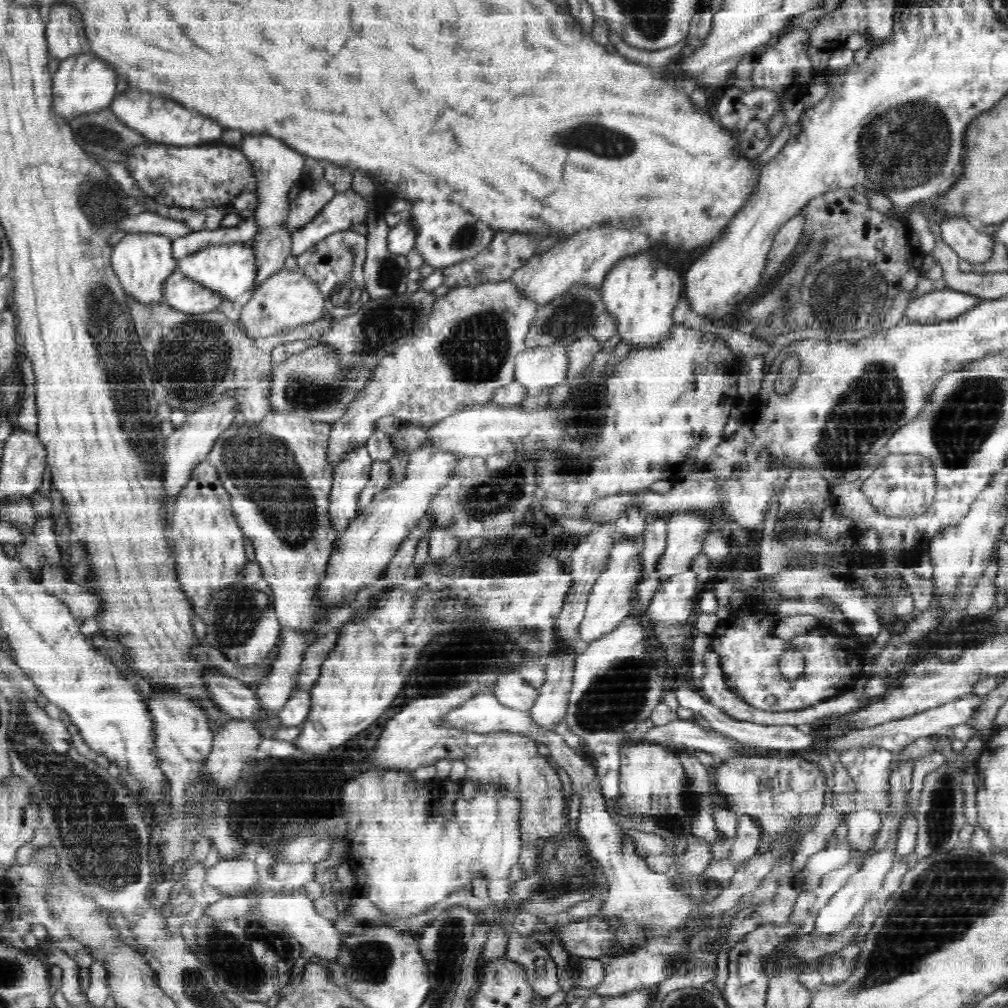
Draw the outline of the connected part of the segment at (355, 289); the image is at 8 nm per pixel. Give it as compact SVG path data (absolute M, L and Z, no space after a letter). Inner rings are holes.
M350 230L336 232L298 256L297 264L300 270L318 287L320 294L325 296L329 318L341 319L358 314L371 300L365 287L366 256L368 256L368 235Z

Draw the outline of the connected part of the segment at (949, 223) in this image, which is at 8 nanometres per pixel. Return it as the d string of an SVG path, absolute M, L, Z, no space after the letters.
M944 214L939 219L941 235L968 262L986 262L992 254L994 241L984 232L974 229L965 216Z

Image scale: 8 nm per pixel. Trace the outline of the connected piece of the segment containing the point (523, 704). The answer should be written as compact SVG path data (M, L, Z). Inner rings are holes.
M516 670L499 672L492 690L501 704L526 711L532 708L538 698L538 690L534 689L531 684L524 682Z

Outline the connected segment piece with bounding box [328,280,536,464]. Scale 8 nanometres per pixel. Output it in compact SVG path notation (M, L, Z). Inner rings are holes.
M508 280L502 282L486 282L476 287L456 287L450 289L444 296L435 297L432 308L430 309L430 314L425 318L425 321L421 324L417 333L414 334L412 338L409 338L404 344L390 350L388 354L379 360L376 367L371 370L369 377L365 380L362 388L358 389L357 394L354 395L350 404L345 408L342 416L332 423L328 442L328 455L330 455L332 464L335 464L337 456L344 449L353 447L356 443L366 443L367 438L374 432L378 420L382 417L396 415L403 422L426 428L426 426L430 426L434 421L440 420L443 416L448 416L451 412L461 409L466 405L488 403L496 388L504 386L505 384L510 384L510 382L513 381L514 360L525 347L525 340L530 337L529 331L532 329L535 310L535 304L518 296L515 288Z

